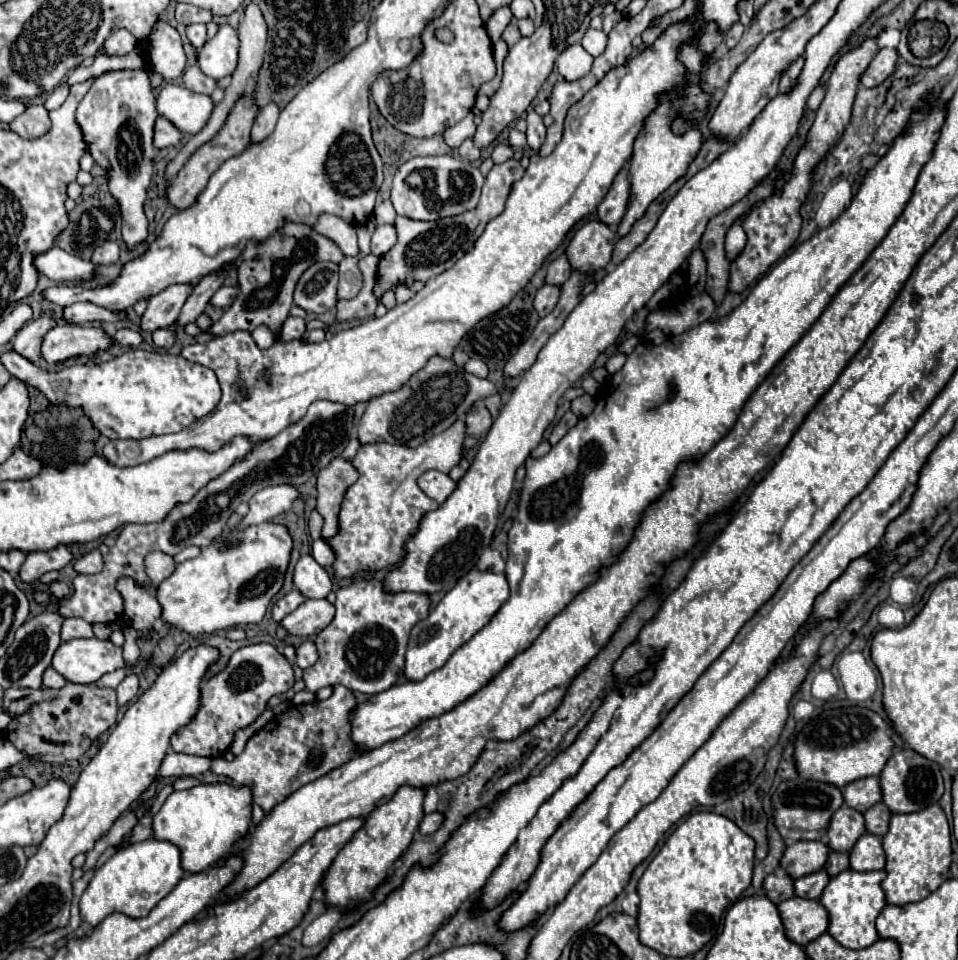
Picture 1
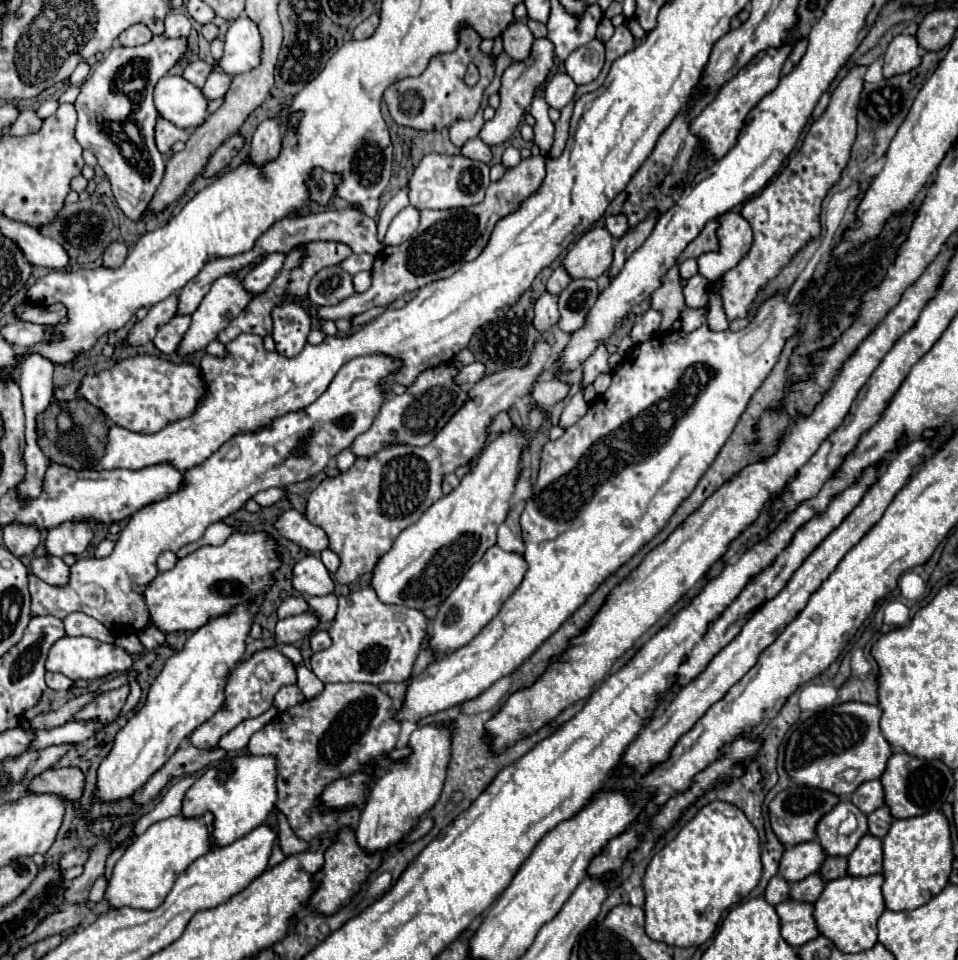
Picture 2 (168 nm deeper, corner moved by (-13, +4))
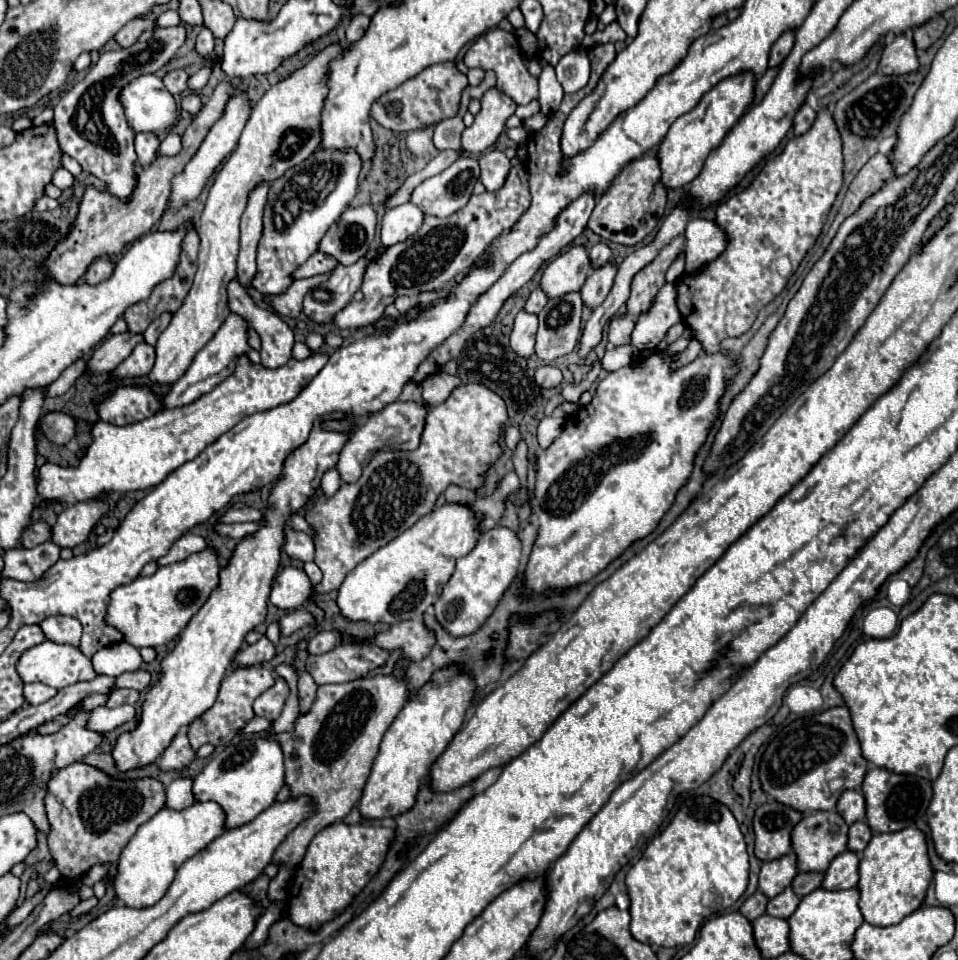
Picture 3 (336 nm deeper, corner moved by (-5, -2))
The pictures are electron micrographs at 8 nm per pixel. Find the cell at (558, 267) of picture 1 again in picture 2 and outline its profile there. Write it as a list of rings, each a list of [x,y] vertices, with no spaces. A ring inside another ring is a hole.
[[[558,266],[554,272],[552,272],[552,276],[548,278],[548,284],[546,284],[546,292],[548,294],[560,294],[568,284],[572,282],[572,278],[568,276],[568,272],[562,268],[562,266]]]

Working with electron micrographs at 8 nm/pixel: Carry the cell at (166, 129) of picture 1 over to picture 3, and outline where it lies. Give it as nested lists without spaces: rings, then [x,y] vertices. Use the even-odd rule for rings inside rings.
[[[138,132],[136,134],[136,154],[138,154],[138,164],[144,168],[156,160],[156,152],[160,148],[160,138],[152,132]]]

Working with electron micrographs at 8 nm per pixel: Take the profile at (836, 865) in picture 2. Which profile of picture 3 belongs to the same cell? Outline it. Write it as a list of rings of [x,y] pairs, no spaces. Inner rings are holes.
[[[798,872],[796,878],[792,880],[792,890],[798,896],[806,896],[812,890],[820,888],[822,886],[822,880],[824,880],[824,874],[822,872]]]

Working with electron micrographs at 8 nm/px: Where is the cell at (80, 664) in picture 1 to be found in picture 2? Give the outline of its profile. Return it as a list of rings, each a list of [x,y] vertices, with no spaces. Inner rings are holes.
[[[64,636],[58,642],[52,644],[48,658],[46,658],[46,670],[48,672],[60,672],[64,676],[68,676],[70,680],[100,680],[106,678],[108,674],[122,674],[128,672],[128,668],[132,666],[132,656],[124,654],[124,650],[120,650],[114,644],[104,644],[104,642],[96,642],[94,638],[70,638]]]

